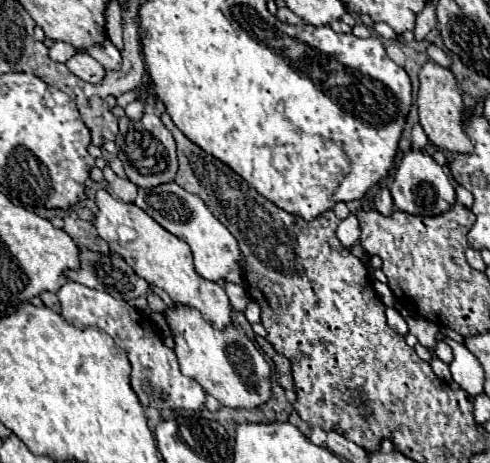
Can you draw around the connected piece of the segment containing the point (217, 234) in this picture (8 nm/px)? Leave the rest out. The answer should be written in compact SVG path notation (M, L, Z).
M170 182L170 184L160 184L158 188L150 188L150 190L138 188L138 198L134 204L140 206L148 216L152 216L170 234L188 242L194 254L196 272L202 278L212 280L212 282L228 280L234 284L244 284L244 272L240 270L240 264L238 264L240 262L238 242L228 232L228 228L212 216L212 212L206 208L200 196L186 192L176 182Z

